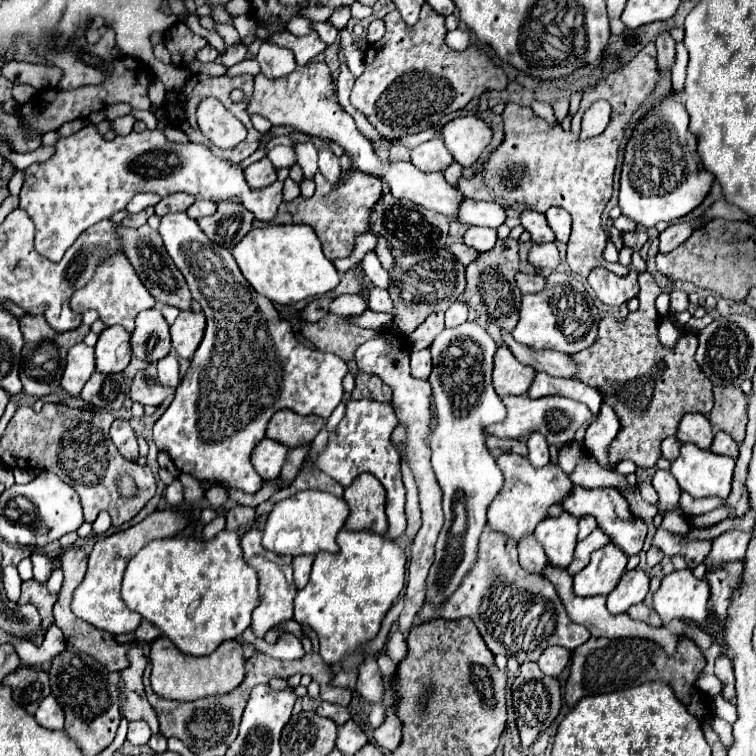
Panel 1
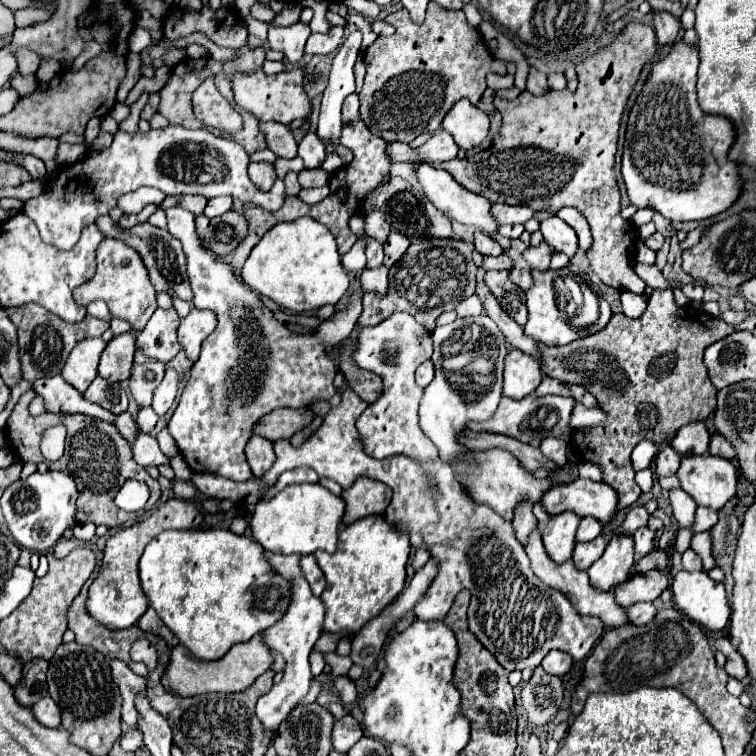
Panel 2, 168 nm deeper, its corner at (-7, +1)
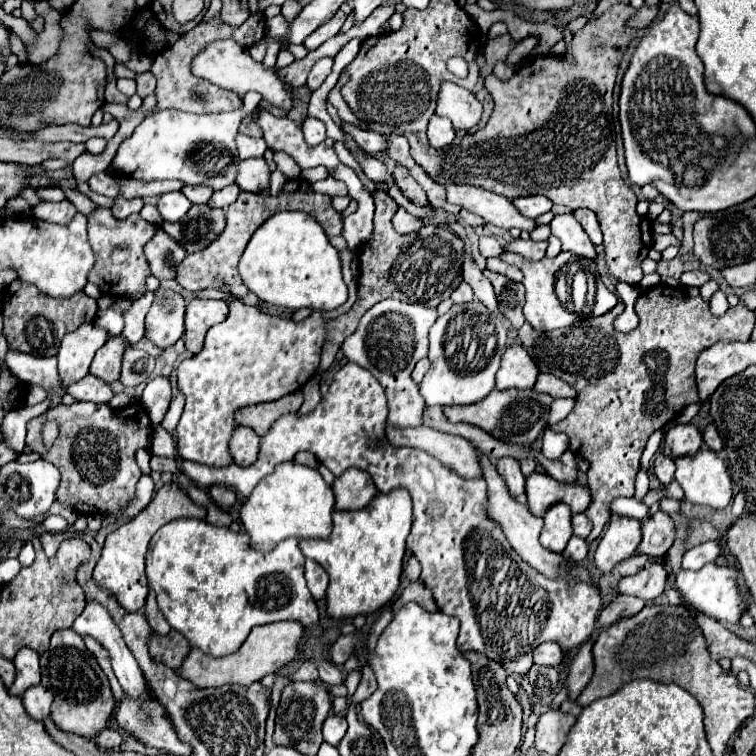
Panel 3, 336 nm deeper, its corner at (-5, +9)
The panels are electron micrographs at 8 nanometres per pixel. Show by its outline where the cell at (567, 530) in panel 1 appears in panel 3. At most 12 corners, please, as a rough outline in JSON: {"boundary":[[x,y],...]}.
{"boundary":[[555,503],[545,513],[541,545],[561,553],[571,539],[571,511]]}

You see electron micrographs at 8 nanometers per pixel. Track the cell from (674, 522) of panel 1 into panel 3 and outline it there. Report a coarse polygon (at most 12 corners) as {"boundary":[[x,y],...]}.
{"boundary":[[615,499],[611,511],[642,520],[647,505],[635,499]]}

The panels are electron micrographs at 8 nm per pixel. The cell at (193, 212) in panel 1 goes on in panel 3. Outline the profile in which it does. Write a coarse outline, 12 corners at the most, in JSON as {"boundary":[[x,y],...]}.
{"boundary":[[237,185],[215,191],[209,207],[229,207],[237,199]]}

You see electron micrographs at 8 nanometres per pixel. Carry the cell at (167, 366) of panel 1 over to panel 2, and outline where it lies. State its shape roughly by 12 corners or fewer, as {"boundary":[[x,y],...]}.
{"boundary":[[167,369],[153,405],[157,415],[165,415],[175,401],[177,371]]}

